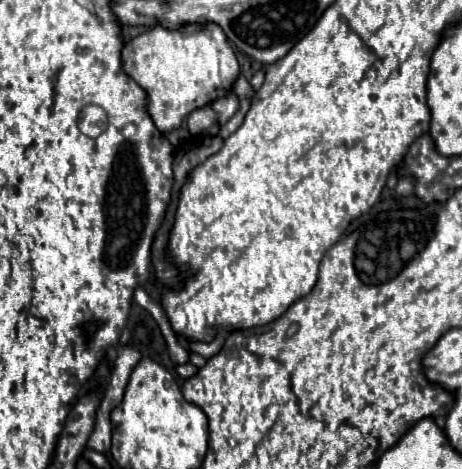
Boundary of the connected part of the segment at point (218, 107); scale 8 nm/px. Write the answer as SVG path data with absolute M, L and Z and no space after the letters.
M228 92L228 96L224 100L212 102L212 110L218 114L218 124L224 126L238 110L238 96L234 92Z

